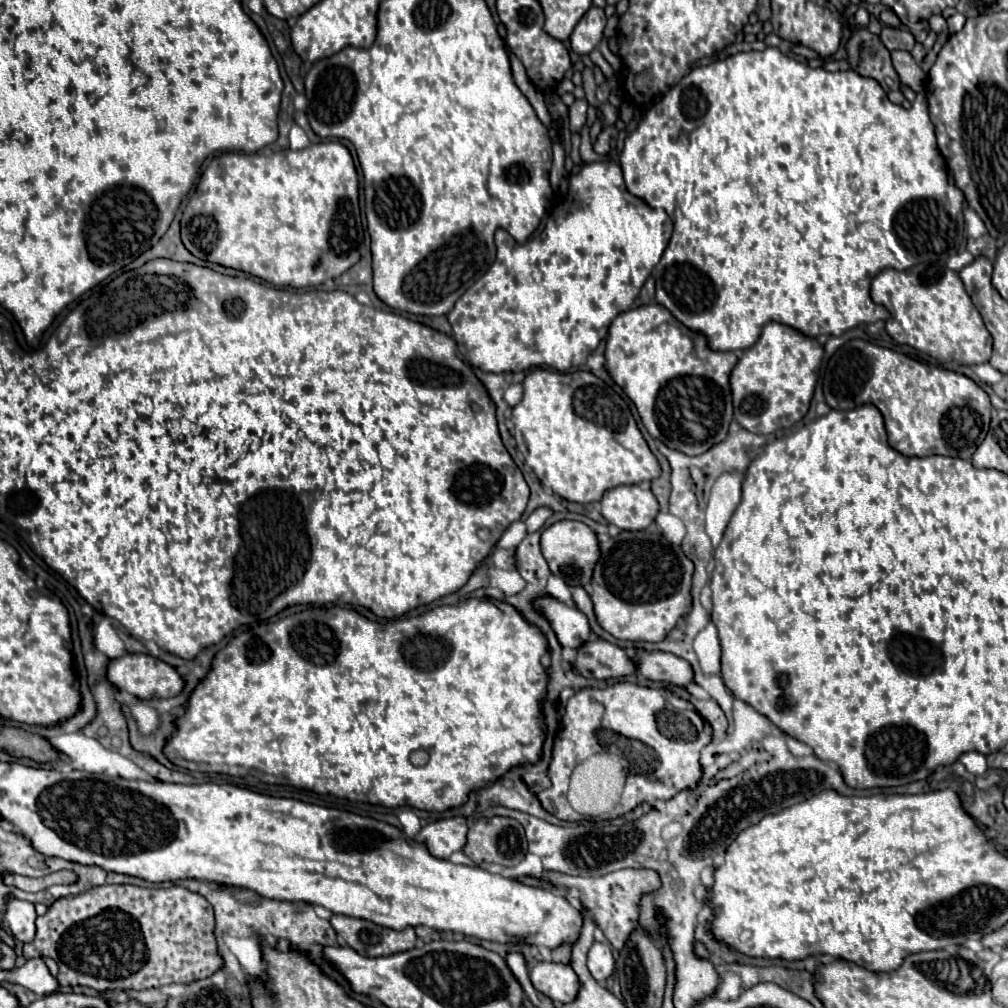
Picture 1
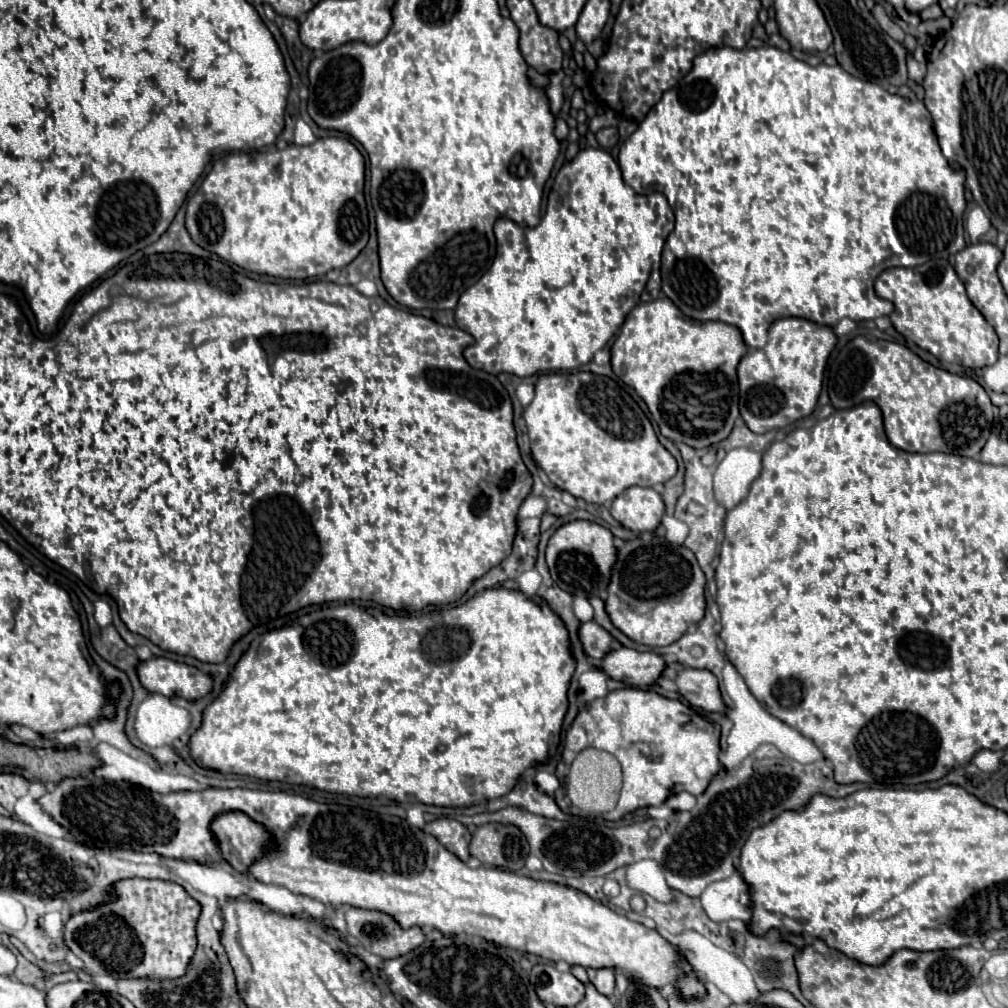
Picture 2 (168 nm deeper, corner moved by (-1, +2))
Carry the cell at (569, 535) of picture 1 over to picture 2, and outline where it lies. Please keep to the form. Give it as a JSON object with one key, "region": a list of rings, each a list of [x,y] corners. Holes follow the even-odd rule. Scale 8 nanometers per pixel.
{"region":[[[575,520],[561,526],[559,530],[555,530],[547,546],[547,566],[551,578],[561,590],[581,598],[591,598],[591,596],[603,600],[607,598],[607,586],[611,580],[611,570],[615,560],[617,560],[615,536],[609,532],[609,528],[587,520]]]}

